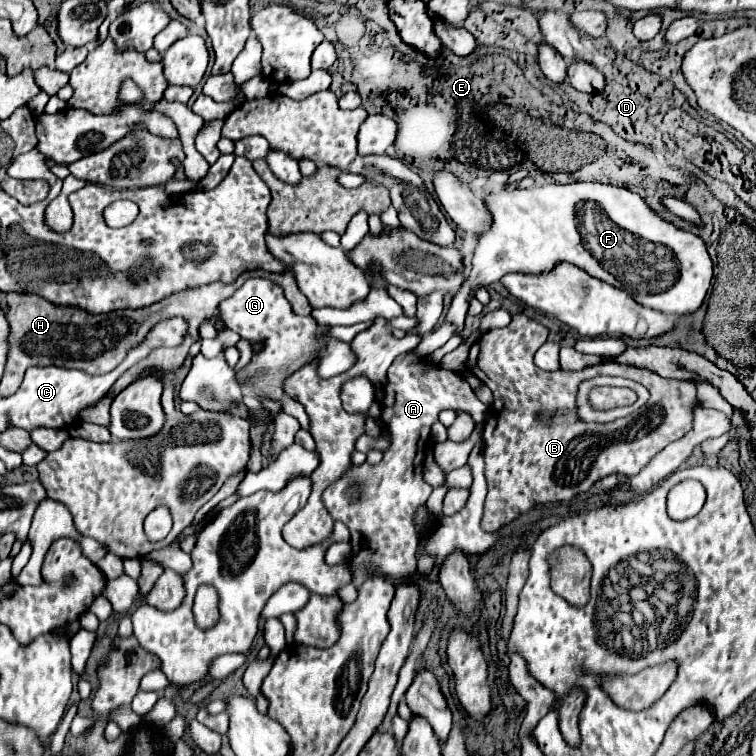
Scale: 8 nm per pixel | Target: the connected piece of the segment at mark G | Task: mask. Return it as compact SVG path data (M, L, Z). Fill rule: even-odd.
M265 278L247 280L229 300L219 304L219 316L225 328L237 332L253 344L261 344L261 352L255 352L251 362L243 370L235 372L239 384L251 388L257 398L275 402L283 400L285 380L305 364L317 362L317 374L321 378L333 378L353 368L357 360L351 346L329 336L327 326L317 324L311 314L297 316L283 296L283 290Z

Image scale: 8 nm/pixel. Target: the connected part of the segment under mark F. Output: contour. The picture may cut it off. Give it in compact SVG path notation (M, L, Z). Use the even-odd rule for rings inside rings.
M573 182L573 184L547 184L547 186L537 186L537 188L503 188L501 192L497 194L485 194L483 196L483 202L485 206L489 208L489 214L491 214L491 226L481 232L477 236L477 246L475 246L475 254L473 254L473 270L471 274L465 278L465 284L459 288L459 292L453 296L453 302L451 302L451 308L449 308L449 314L447 314L447 320L457 324L457 334L461 332L463 328L463 320L467 316L467 308L469 308L469 300L475 296L475 290L477 288L483 288L483 286L489 286L491 282L497 282L503 274L507 272L523 272L523 274L539 274L539 272L545 272L545 270L551 270L555 266L555 262L559 260L565 260L565 262L571 262L583 270L587 270L591 276L599 278L599 280L605 280L607 284L613 284L617 288L621 288L621 278L623 278L623 284L625 284L625 290L641 304L641 306L647 306L647 308L653 308L653 310L659 310L659 312L665 312L665 314L677 314L677 316L683 316L683 314L691 314L695 312L705 296L707 296L707 290L711 286L711 278L713 278L713 262L707 254L707 248L703 244L703 240L691 232L683 232L679 228L675 228L673 224L661 220L643 200L639 194L633 194L629 192L627 188L619 188L619 186L611 186L611 184L601 184L601 182Z

